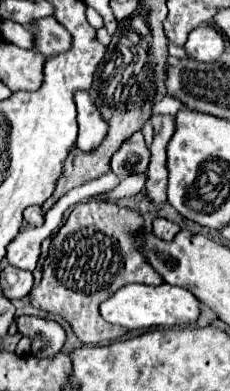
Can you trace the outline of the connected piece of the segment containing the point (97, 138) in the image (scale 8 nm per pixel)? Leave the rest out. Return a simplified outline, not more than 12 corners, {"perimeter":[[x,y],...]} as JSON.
{"perimeter":[[77,92],[77,146],[95,152],[109,126],[87,92]]}

